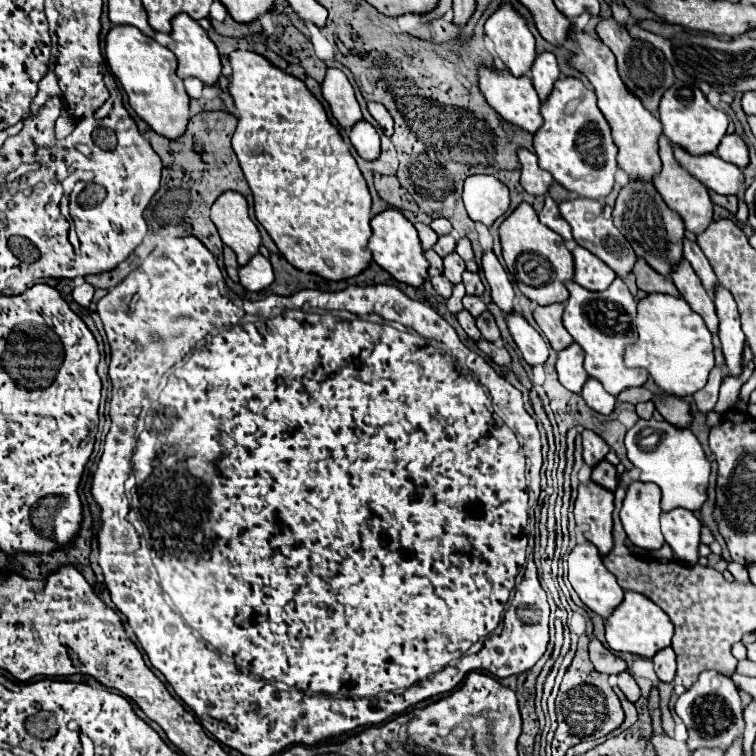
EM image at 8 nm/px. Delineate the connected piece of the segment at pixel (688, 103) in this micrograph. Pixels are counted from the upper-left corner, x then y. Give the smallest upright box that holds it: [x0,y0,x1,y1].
[659,82,727,154]

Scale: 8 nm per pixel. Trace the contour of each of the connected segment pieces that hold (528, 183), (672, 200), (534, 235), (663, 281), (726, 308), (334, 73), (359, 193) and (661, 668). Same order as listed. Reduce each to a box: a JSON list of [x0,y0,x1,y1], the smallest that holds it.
[[519,148,553,196],[653,136,713,234],[499,202,573,306],[633,258,679,296],[715,286,745,378],[321,68,361,128],[227,50,371,280],[653,648,675,682]]

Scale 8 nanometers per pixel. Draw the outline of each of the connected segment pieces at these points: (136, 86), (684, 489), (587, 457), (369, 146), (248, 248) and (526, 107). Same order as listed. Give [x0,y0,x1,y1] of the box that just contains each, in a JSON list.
[[105,24,189,138],[625,420,711,510],[581,430,609,466],[349,120,379,160],[211,192,261,266],[477,64,543,134]]

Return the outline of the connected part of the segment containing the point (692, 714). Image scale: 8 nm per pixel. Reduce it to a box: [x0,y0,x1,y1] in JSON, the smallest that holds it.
[675,670,745,752]

